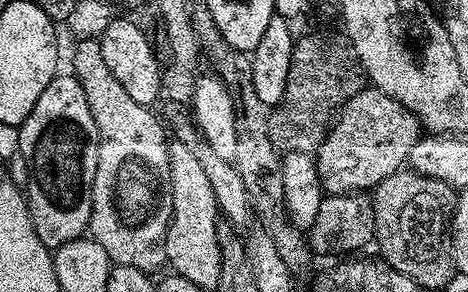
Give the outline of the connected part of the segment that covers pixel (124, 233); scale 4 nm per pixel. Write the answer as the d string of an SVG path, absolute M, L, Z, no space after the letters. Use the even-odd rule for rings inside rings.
M87 37L76 42L73 49L73 66L71 72L79 79L79 87L83 87L83 95L87 95L87 104L91 106L91 115L95 119L95 127L101 133L99 139L99 163L95 167L95 183L91 191L91 219L87 230L107 251L114 265L139 267L139 271L150 275L156 269L165 269L165 240L167 227L173 214L171 195L169 194L169 141L167 129L152 112L150 106L135 103L127 90L121 86L119 79L111 75L107 63L103 60L101 42L98 38Z

